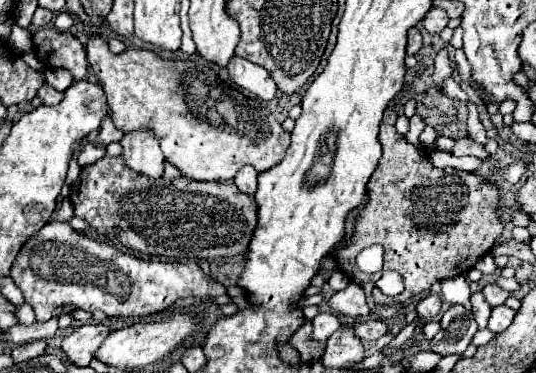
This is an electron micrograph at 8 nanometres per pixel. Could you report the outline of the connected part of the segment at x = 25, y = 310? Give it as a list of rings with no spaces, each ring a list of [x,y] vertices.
[[[27,303],[23,307],[17,307],[17,319],[19,319],[19,325],[31,325],[31,323],[35,323],[33,309]]]

